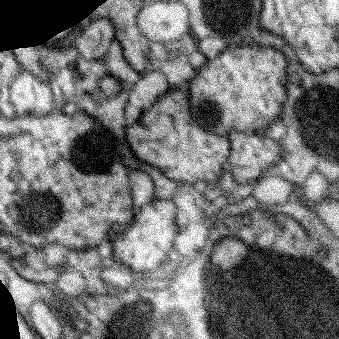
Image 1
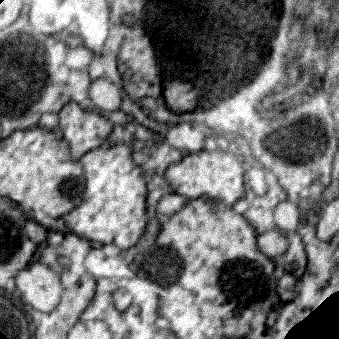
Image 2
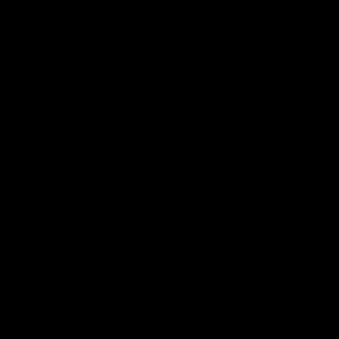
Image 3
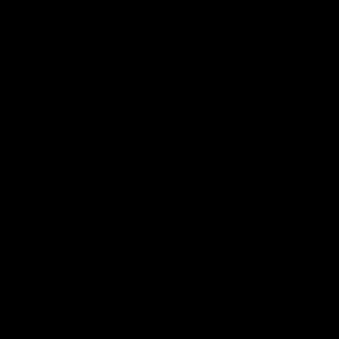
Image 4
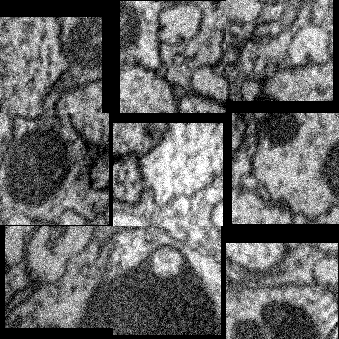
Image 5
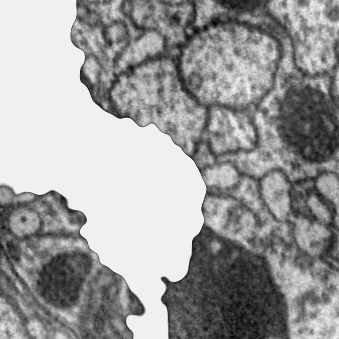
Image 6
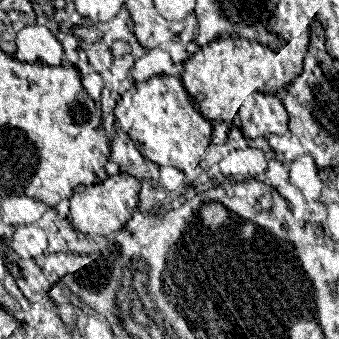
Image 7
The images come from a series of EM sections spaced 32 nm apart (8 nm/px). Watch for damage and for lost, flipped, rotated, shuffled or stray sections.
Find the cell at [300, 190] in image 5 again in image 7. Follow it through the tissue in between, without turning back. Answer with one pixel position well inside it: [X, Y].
[31, 130]

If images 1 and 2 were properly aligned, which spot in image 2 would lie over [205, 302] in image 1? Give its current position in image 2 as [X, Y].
[234, 93]

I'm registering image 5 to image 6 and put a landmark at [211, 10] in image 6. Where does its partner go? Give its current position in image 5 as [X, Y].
[141, 51]

